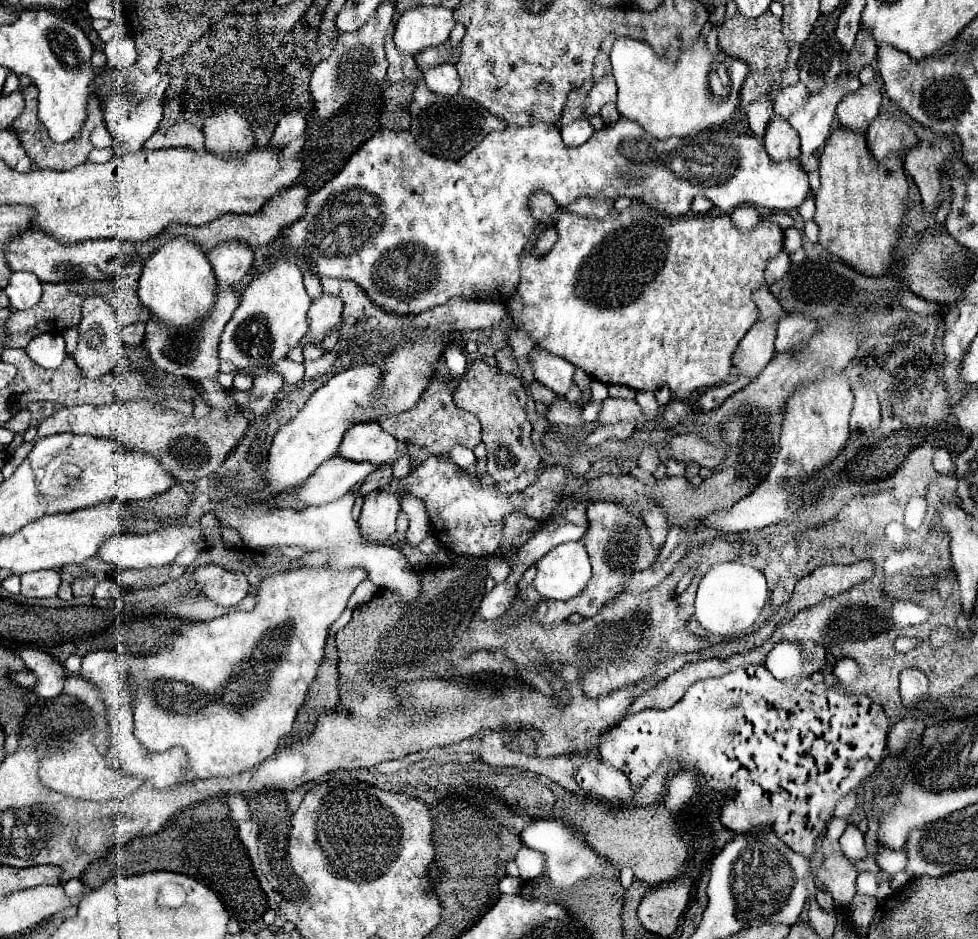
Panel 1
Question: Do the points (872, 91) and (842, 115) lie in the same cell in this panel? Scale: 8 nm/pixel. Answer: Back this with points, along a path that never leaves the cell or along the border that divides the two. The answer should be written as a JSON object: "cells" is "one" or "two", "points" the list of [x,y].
{"cells":"one","points":[[857,103]]}

